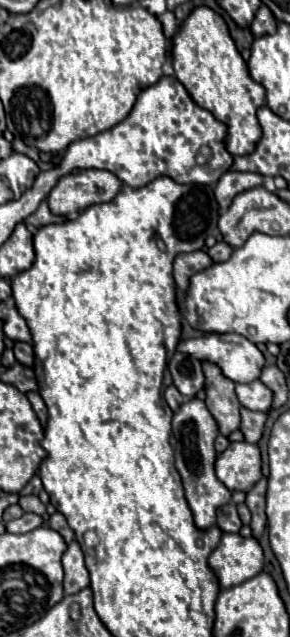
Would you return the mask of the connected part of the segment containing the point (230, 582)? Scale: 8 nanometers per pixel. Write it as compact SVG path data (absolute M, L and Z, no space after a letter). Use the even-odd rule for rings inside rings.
M223 534L217 550L209 556L209 566L215 570L221 588L237 586L263 570L263 550L257 538L243 538L241 534Z

